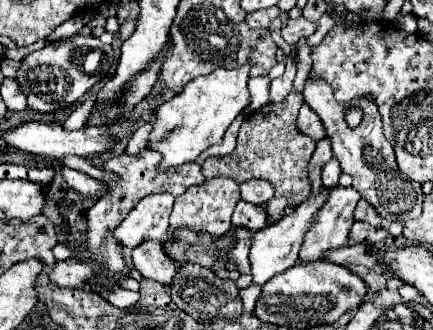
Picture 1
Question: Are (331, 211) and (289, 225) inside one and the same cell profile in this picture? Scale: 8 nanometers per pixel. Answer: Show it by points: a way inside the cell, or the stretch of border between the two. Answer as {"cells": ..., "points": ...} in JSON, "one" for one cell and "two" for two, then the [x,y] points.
{"cells":"two","points":[[300,260],[299,253],[304,236],[313,224],[315,213],[324,205],[329,189]]}

